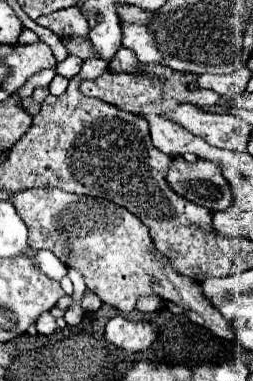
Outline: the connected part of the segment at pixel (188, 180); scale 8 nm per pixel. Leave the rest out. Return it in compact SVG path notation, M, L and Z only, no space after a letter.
M181 155L171 157L167 183L179 197L211 211L223 211L233 205L233 191L229 181L223 177L217 163L207 159L187 163Z

